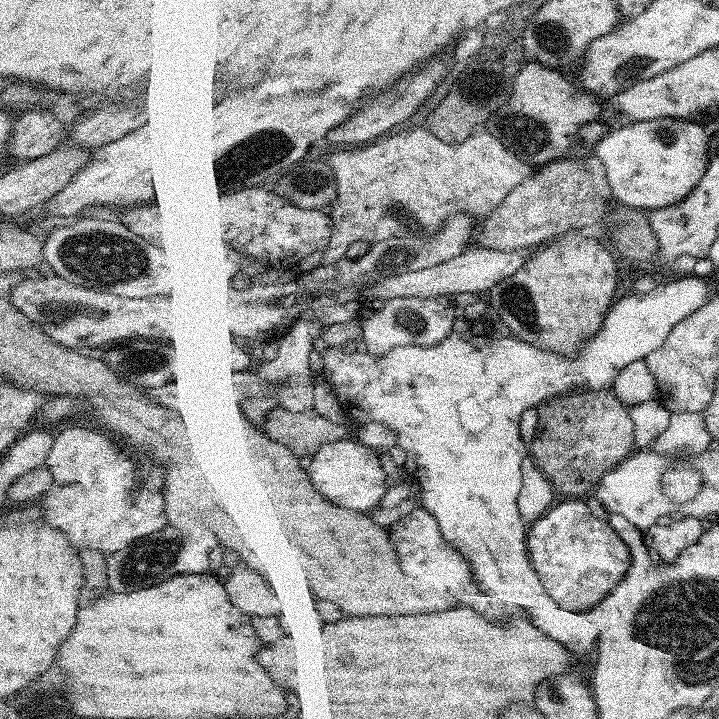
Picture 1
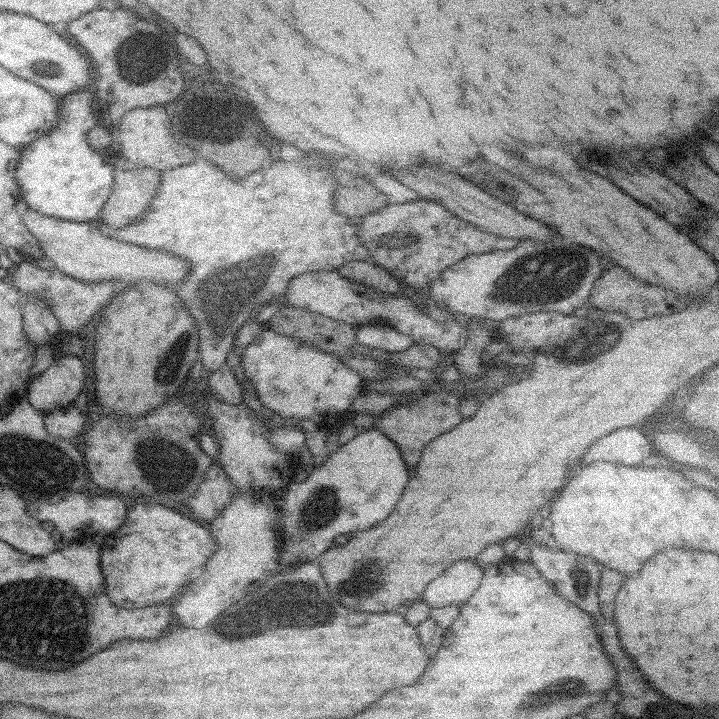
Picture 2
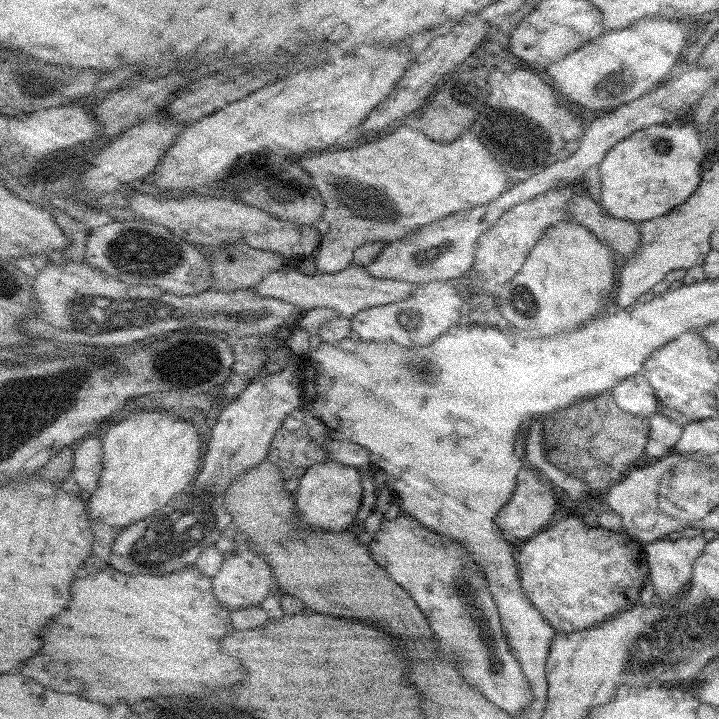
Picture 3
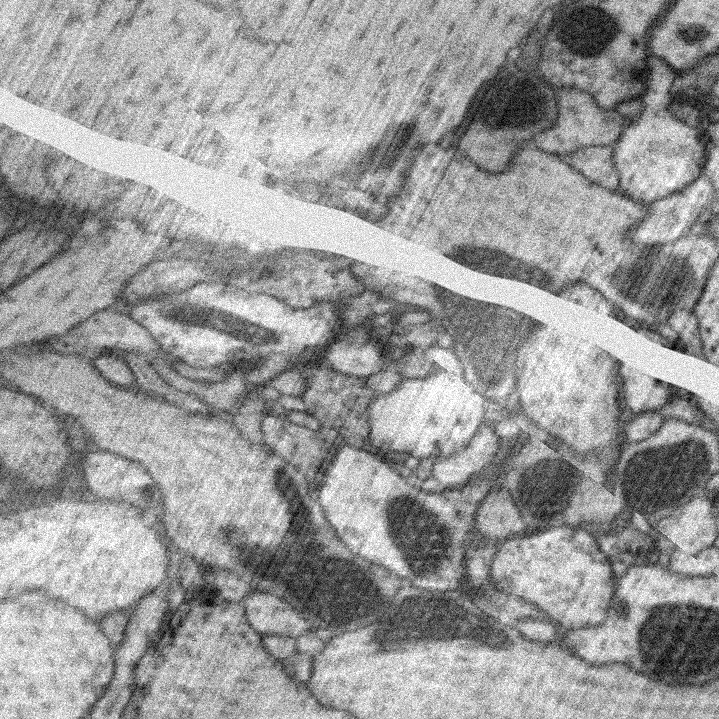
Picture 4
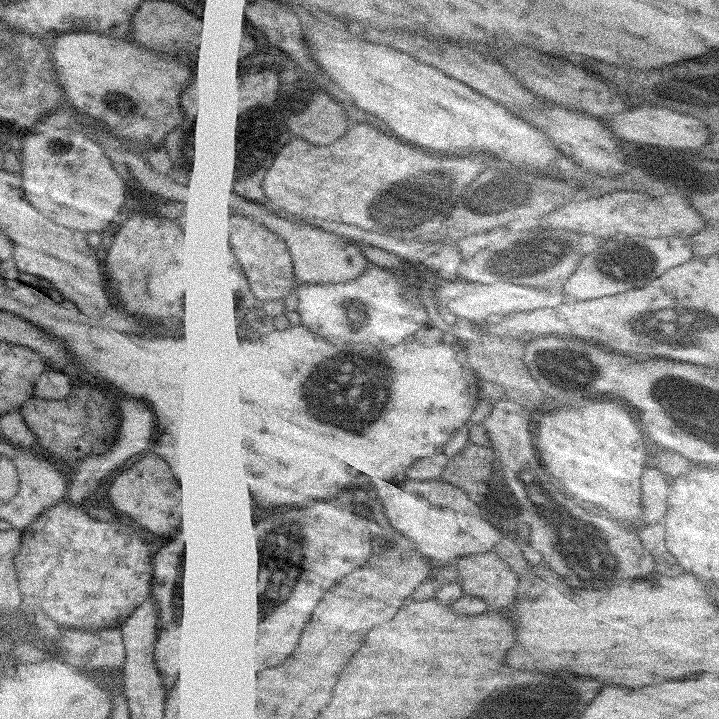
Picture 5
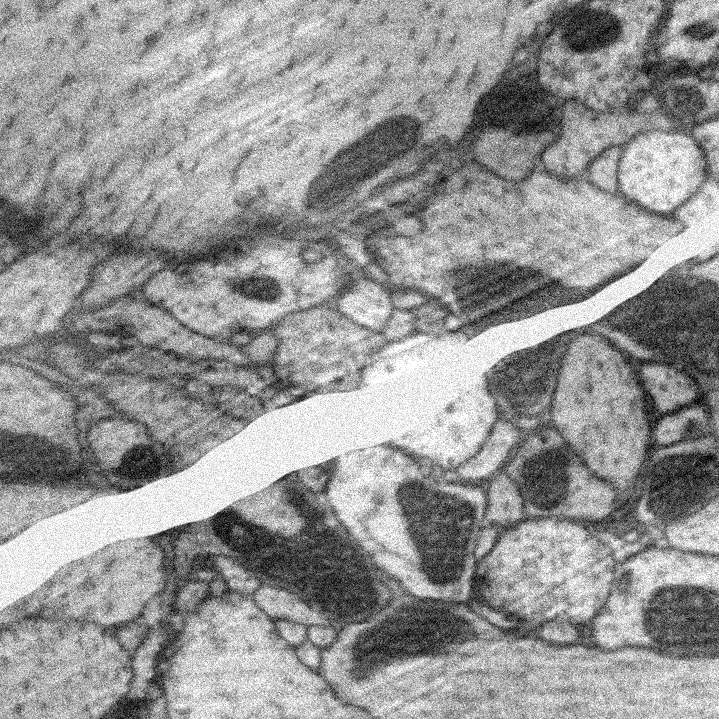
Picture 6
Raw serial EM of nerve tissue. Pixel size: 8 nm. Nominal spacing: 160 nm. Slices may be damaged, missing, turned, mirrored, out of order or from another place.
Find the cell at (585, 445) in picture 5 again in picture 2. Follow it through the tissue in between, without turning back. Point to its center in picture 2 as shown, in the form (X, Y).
(618, 515)

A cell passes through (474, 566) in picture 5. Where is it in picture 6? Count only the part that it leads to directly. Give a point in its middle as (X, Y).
(283, 605)

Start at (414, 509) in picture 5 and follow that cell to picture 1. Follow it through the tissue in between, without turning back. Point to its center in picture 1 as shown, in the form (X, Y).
(349, 473)

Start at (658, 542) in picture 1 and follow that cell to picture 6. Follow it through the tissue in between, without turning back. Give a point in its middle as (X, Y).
(715, 531)

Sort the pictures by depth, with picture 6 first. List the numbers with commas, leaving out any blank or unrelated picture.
6, 4, 2, 1, 3, 5

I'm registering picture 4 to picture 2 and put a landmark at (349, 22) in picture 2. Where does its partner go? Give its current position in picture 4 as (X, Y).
(363, 2)

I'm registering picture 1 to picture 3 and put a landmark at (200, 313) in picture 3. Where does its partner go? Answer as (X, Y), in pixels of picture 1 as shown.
(153, 311)

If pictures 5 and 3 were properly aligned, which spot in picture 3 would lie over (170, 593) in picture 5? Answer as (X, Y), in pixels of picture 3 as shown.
(498, 605)

